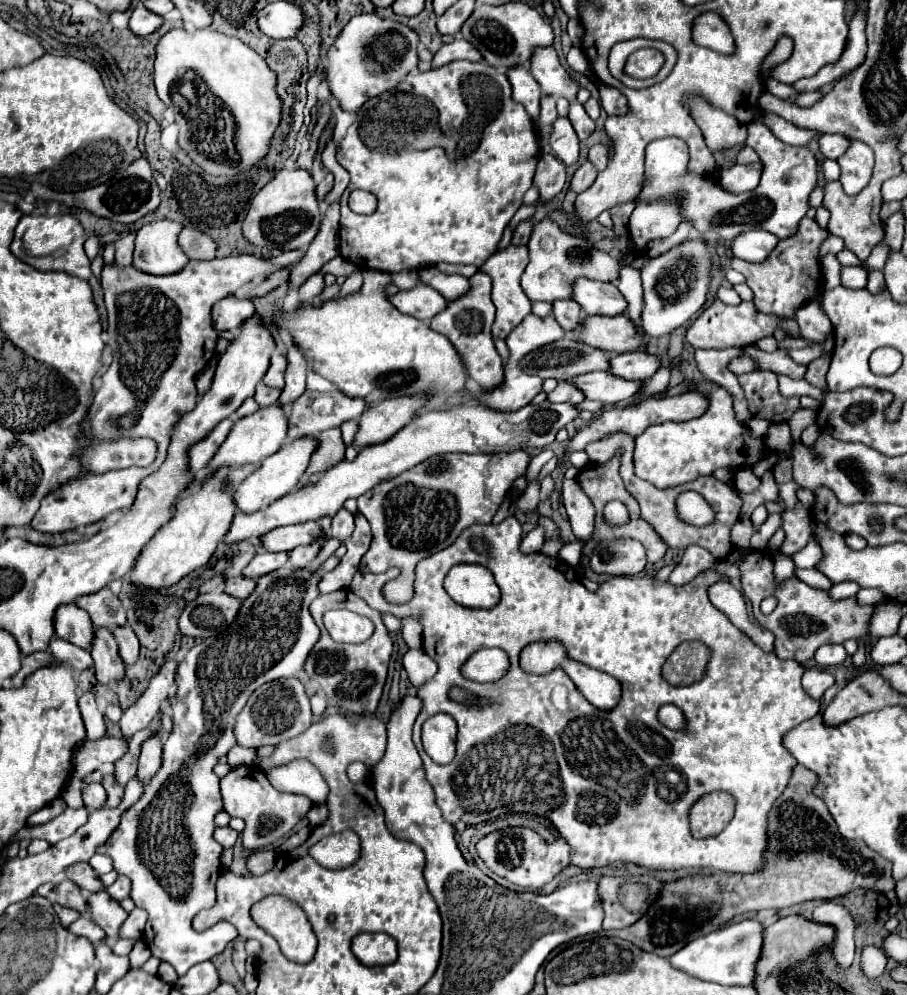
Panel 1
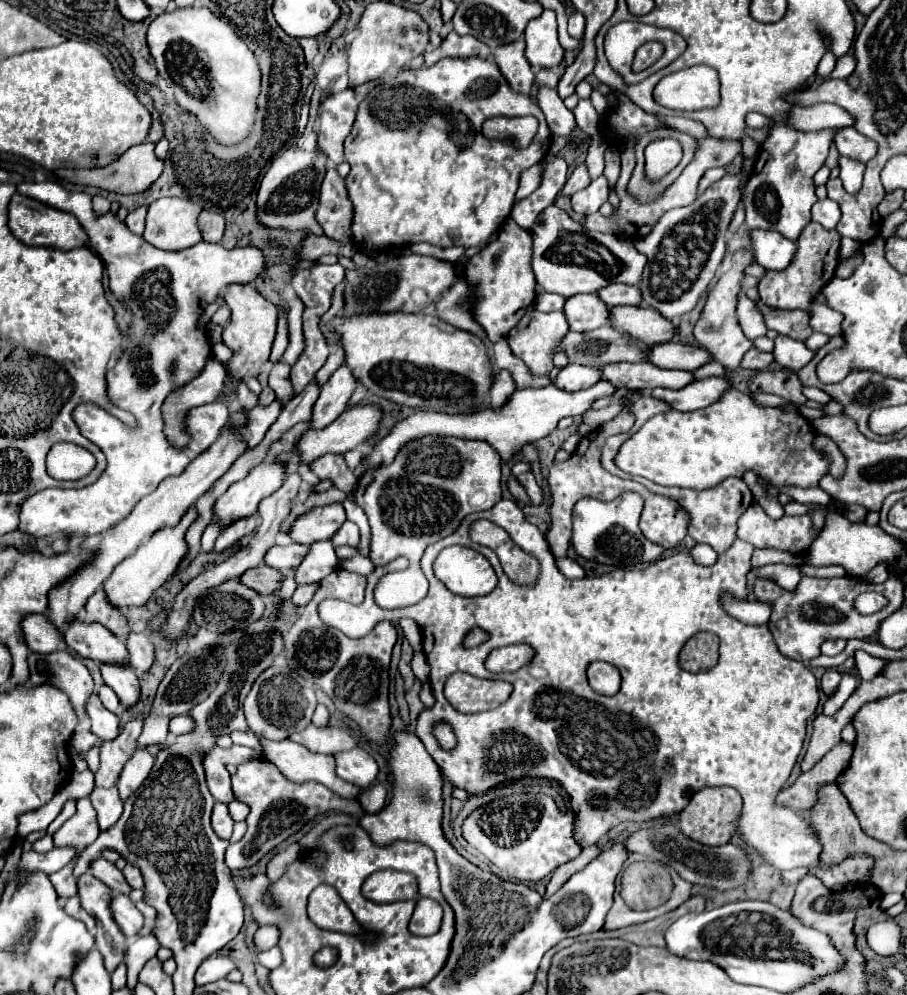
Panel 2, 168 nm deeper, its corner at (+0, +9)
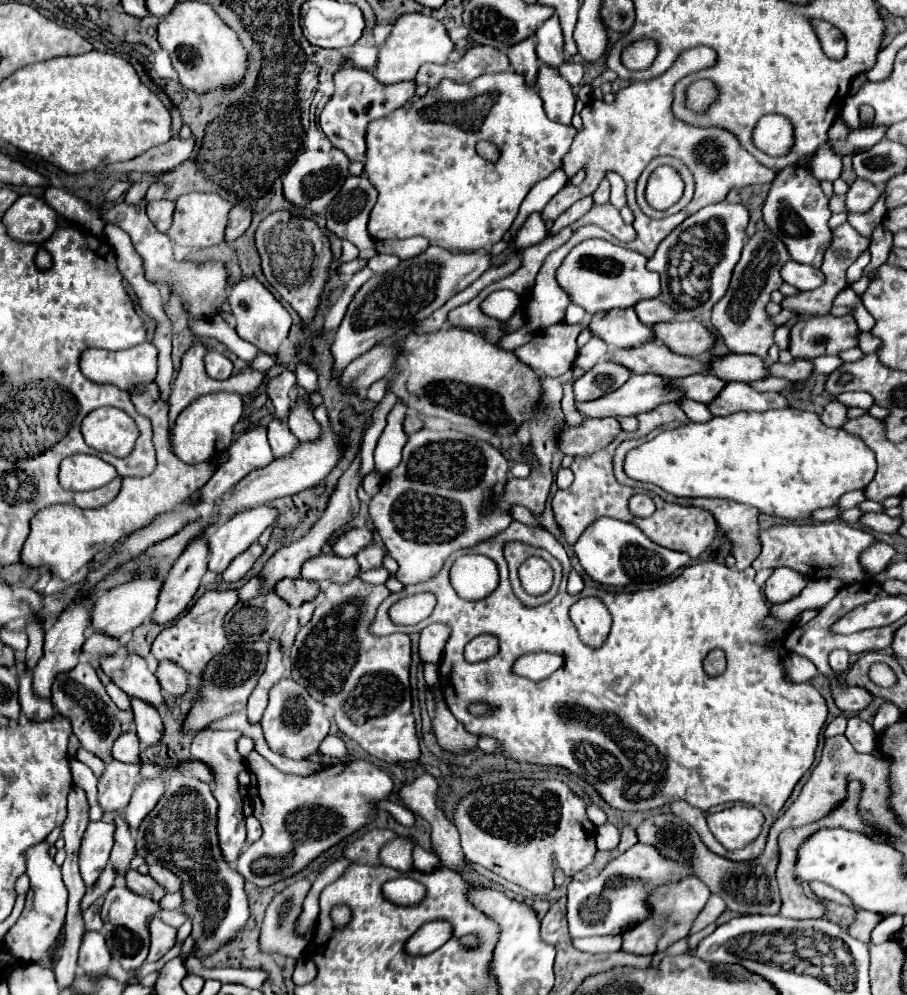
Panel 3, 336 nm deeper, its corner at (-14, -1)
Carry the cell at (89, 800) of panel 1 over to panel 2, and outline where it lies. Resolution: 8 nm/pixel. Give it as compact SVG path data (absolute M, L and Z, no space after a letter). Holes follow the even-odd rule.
M94 788L92 804L94 804L96 812L98 812L98 826L100 826L100 830L112 828L118 822L118 818L122 816L122 810L124 810L116 788L112 788L112 790Z

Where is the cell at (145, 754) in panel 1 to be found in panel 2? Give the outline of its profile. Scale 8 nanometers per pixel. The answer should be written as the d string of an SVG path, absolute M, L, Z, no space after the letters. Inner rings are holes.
M138 748L120 772L120 778L118 778L120 800L126 800L130 794L134 794L142 786L142 782L150 774L152 766L154 766L154 756L150 756L146 750Z

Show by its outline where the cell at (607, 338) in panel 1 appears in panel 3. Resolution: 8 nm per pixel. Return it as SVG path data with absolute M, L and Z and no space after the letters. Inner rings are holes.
M696 320L658 322L652 328L654 338L680 356L702 356L710 352L714 344L714 336L710 334L710 330Z

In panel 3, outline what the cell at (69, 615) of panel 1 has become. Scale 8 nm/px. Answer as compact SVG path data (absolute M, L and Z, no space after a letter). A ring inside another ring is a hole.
M138 654L100 658L100 668L128 696L142 698L156 708L164 706L164 698L160 692L162 688L156 676L148 670L144 658L140 658Z

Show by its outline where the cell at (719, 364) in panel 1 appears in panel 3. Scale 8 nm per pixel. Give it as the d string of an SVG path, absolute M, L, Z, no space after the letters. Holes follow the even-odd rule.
M760 230L748 238L742 258L734 268L730 288L726 296L712 308L712 326L718 336L734 354L754 354L768 360L768 348L774 344L774 326L768 320L764 306L770 300L770 292L780 288L780 268L788 260L788 250L780 238L770 230Z

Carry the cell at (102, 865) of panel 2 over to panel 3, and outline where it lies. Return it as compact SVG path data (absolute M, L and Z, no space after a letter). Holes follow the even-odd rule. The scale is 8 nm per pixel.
M128 870L124 878L126 878L126 884L128 884L128 888L130 888L132 892L136 892L136 894L140 894L140 896L146 896L146 898L150 898L150 900L154 900L154 902L158 902L158 900L166 894L164 888L158 886L150 876L142 876L142 874L136 872L136 870Z

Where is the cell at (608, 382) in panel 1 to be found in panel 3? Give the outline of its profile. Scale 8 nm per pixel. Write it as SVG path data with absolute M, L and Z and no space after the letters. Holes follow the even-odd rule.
M694 374L694 376L686 376L682 380L668 380L668 388L672 390L680 390L682 394L686 394L686 398L696 400L696 402L712 402L718 392L724 388L726 382L722 382L720 378L712 376L712 374Z

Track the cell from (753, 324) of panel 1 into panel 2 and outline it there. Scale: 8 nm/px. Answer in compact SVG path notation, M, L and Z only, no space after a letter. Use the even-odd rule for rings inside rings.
M756 302L756 306L764 314L766 326L782 336L804 342L814 332L810 326L810 310L778 310L766 306L764 302Z

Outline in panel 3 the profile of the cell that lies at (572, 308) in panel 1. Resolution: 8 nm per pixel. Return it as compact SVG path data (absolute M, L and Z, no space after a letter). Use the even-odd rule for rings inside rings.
M632 308L596 312L586 328L614 348L632 348L654 338L652 328L644 326Z

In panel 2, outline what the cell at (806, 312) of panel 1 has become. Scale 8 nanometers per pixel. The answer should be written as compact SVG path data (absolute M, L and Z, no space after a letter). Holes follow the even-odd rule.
M812 304L812 326L816 332L828 334L828 336L836 336L842 334L842 320L844 316L836 310L832 310L826 304Z

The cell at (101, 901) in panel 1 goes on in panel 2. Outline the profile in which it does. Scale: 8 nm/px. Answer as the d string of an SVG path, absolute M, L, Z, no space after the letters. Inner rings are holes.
M116 896L112 900L112 914L116 916L116 922L124 930L126 938L134 942L138 938L138 932L144 926L142 912L134 906L134 902L128 896Z

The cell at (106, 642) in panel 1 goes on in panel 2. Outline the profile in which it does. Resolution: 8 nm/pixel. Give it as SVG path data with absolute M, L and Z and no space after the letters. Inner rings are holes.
M100 666L104 682L118 694L124 708L132 708L140 698L140 684L130 666Z

